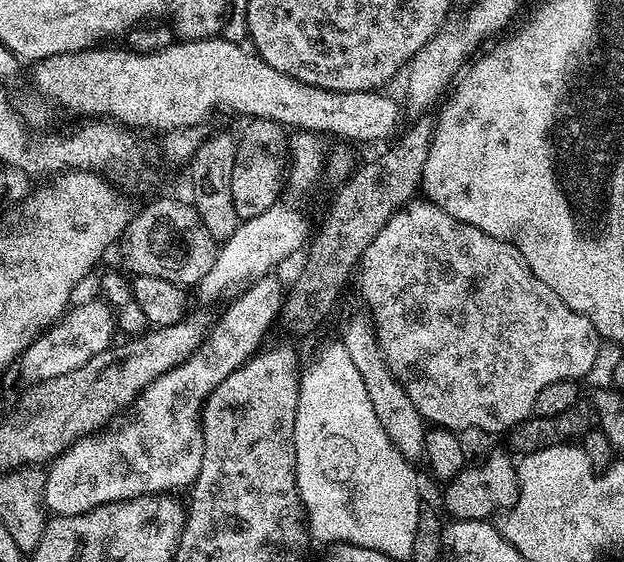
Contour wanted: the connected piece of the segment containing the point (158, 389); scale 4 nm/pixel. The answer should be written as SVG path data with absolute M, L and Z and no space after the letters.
M275 275L266 277L258 277L256 281L250 282L242 290L244 292L228 307L227 311L214 322L212 329L207 333L207 338L201 343L201 347L197 351L193 351L193 355L189 355L189 359L185 359L177 367L170 369L165 375L158 377L148 389L144 391L142 396L138 398L133 406L133 414L135 418L128 423L124 429L119 429L116 433L112 431L104 432L102 435L83 437L80 441L75 441L74 444L62 453L59 457L50 464L46 470L47 482L45 483L45 504L52 514L64 517L65 515L81 515L85 511L93 511L102 505L108 505L114 501L124 501L125 499L133 499L134 497L144 497L150 493L171 493L179 491L175 489L186 490L188 487L195 484L197 475L201 471L201 455L203 454L203 427L201 424L201 414L203 411L203 402L206 401L209 394L217 387L217 383L221 383L221 379L229 379L229 375L233 375L233 371L237 371L237 367L244 365L249 358L260 352L263 341L263 336L271 329L271 324L276 324L279 313L283 309L283 299L285 296L285 285L275 278Z

